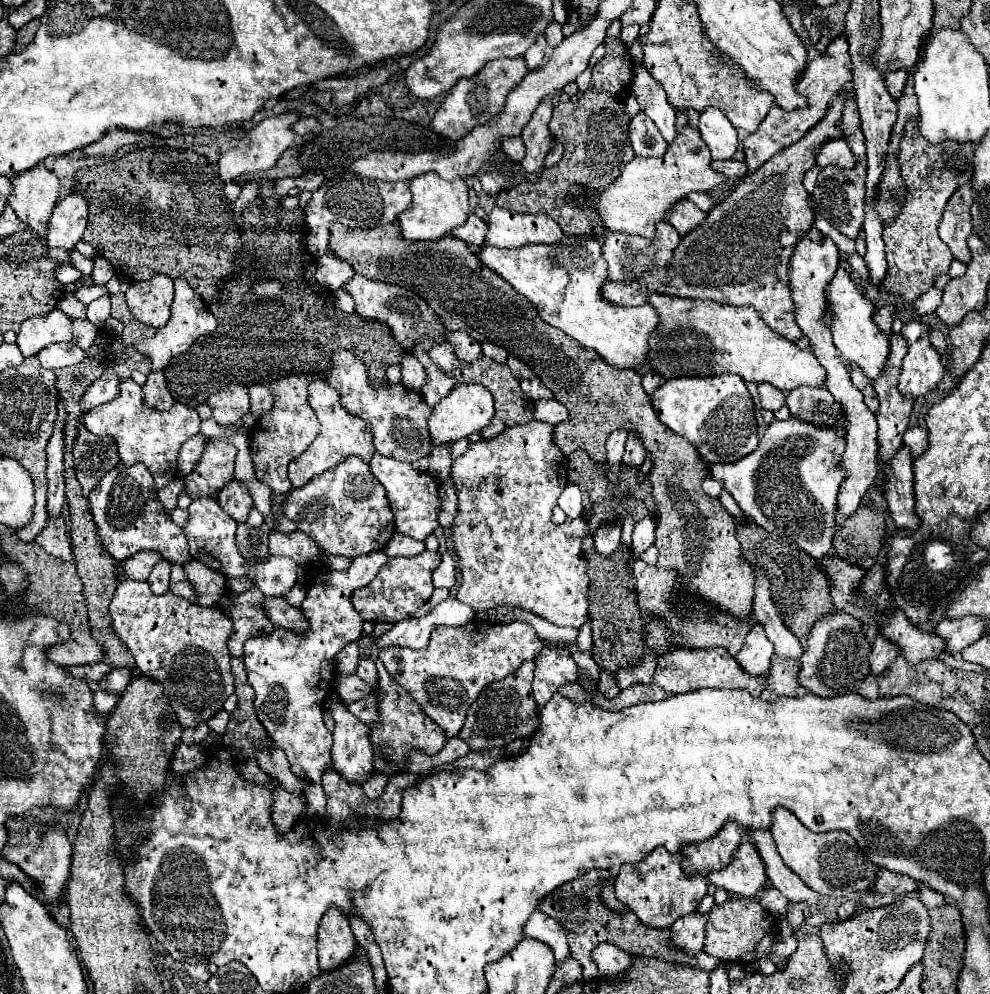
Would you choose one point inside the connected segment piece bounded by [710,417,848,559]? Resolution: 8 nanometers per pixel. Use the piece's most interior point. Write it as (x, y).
(788, 485)

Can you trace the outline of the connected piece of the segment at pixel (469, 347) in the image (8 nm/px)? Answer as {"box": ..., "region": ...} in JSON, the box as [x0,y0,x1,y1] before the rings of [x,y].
{"box":[448,331,482,363],"region":[[[448,331],[448,343],[454,345],[454,351],[456,351],[458,359],[462,359],[462,361],[466,361],[466,363],[472,363],[474,359],[478,359],[478,357],[482,355],[480,343],[474,341],[468,333]]]}

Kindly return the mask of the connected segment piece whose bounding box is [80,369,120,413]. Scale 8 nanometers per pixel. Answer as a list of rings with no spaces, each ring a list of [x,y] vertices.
[[[106,369],[104,375],[100,379],[96,379],[90,389],[82,395],[80,399],[80,407],[82,407],[82,413],[86,413],[88,409],[92,407],[98,407],[98,405],[104,405],[108,403],[108,399],[114,399],[118,395],[118,379],[116,379],[116,373],[112,369]]]

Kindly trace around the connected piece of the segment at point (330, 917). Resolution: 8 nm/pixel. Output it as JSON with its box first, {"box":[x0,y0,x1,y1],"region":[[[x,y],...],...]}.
{"box":[318,907,358,971],"region":[[[336,907],[328,909],[324,919],[318,927],[318,959],[322,971],[334,971],[336,967],[342,967],[350,959],[354,959],[354,953],[358,951],[358,943],[352,935],[352,929],[344,915]]]}

